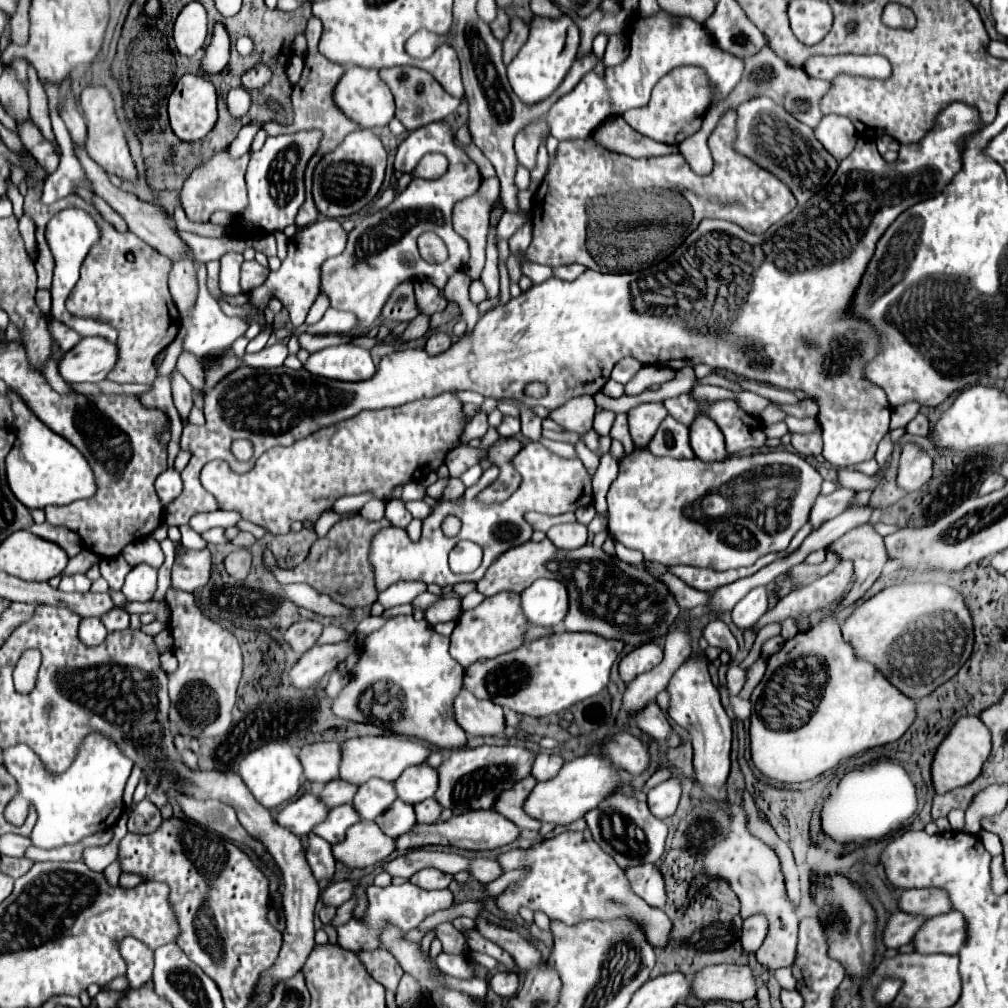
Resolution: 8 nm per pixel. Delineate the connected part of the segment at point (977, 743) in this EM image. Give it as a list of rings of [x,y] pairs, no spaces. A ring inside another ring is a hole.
[[[978,717],[958,719],[950,735],[938,747],[932,763],[932,779],[934,779],[936,793],[946,793],[946,791],[970,785],[982,773],[982,767],[990,757],[990,747],[992,747],[990,729]]]

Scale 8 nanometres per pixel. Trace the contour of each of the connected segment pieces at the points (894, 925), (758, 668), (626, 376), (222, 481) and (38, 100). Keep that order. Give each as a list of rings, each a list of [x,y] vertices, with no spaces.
[[[896,911],[886,925],[884,943],[894,949],[912,943],[914,935],[918,933],[918,929],[922,925],[926,925],[926,921],[928,921],[928,917],[924,917],[924,915],[906,915],[904,911]]]
[[[760,657],[751,667],[749,667],[746,676],[744,687],[739,693],[739,696],[749,699],[753,689],[762,680],[766,671],[766,660]]]
[[[626,357],[626,359],[620,359],[620,361],[614,365],[610,377],[612,377],[614,381],[626,385],[636,373],[638,373],[638,361],[632,359],[632,357]]]
[[[442,393],[432,399],[412,401],[394,409],[378,409],[378,411],[362,411],[354,419],[346,419],[342,423],[324,427],[314,435],[290,445],[290,447],[274,447],[266,451],[254,465],[252,471],[244,475],[234,475],[224,461],[210,461],[200,473],[202,486],[208,490],[209,479],[214,485],[212,493],[218,499],[219,509],[238,511],[242,519],[248,519],[256,525],[266,527],[270,533],[288,533],[292,521],[312,519],[316,521],[322,511],[330,509],[338,497],[344,495],[360,495],[370,491],[376,499],[388,501],[392,489],[400,483],[420,481],[428,473],[436,471],[446,453],[452,447],[460,445],[460,435],[464,429],[464,413],[462,403],[452,393]]]
[[[30,67],[30,75],[32,75],[32,81],[30,81],[30,113],[32,113],[32,119],[36,121],[40,133],[54,143],[56,151],[58,151],[58,145],[56,145],[56,139],[54,139],[54,133],[52,133],[52,123],[50,123],[50,111],[48,111],[48,97],[44,95],[44,89],[42,85],[38,83],[36,79],[36,71],[34,67]]]

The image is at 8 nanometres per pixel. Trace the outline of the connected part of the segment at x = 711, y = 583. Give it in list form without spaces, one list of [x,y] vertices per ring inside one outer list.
[[[806,523],[796,535],[794,539],[790,541],[790,545],[782,551],[774,551],[770,555],[764,555],[762,559],[758,559],[754,565],[750,567],[742,567],[742,569],[730,569],[730,571],[714,571],[714,569],[698,569],[698,567],[670,567],[670,573],[678,575],[684,583],[688,583],[690,587],[694,589],[700,589],[700,591],[714,591],[718,587],[724,587],[724,585],[730,585],[742,577],[748,577],[748,575],[754,575],[756,571],[760,571],[762,567],[766,567],[768,563],[780,559],[780,557],[786,557],[790,555],[792,551],[796,551],[800,547],[800,543],[804,541],[804,537],[810,533],[810,525]]]

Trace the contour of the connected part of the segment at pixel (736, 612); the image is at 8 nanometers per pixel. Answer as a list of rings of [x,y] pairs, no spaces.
[[[768,587],[752,589],[744,599],[740,599],[732,609],[732,621],[740,629],[750,629],[768,611]]]

